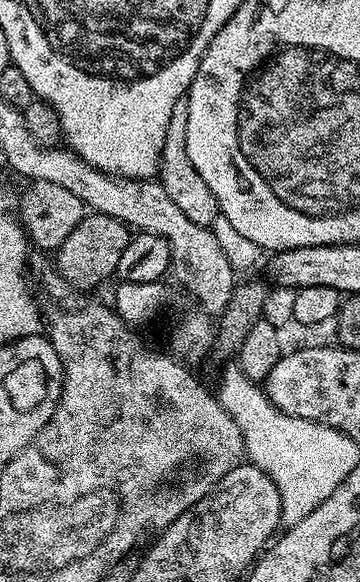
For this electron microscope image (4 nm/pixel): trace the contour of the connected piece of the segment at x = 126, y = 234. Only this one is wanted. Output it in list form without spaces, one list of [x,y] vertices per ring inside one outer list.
[[[89,211],[74,226],[74,231],[66,237],[60,248],[55,249],[54,267],[73,290],[92,290],[103,280],[112,280],[116,275],[118,261],[126,250],[130,239],[130,229],[118,218],[110,218],[101,212]]]

